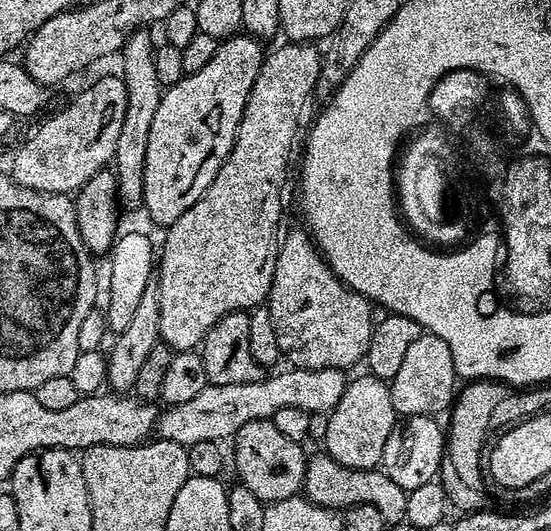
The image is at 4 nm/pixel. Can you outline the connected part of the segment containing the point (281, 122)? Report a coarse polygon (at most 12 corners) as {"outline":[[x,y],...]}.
{"outline":[[285,41],[158,254],[159,341],[272,291],[321,51]]}

